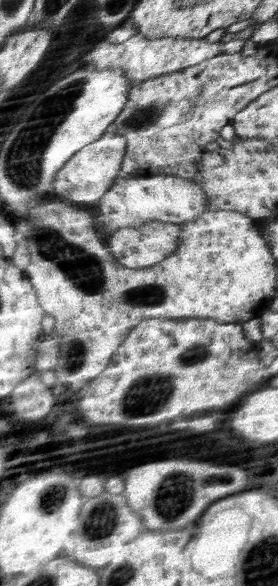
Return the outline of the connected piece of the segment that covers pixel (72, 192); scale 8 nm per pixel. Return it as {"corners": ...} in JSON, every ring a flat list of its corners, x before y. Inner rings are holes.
{"corners":[[113,129,105,132,105,135,95,143,85,147,79,154,60,171,57,176,53,193,59,193,58,199,79,203,83,207,97,207,89,203,99,203,112,190,119,180,123,169,125,157,129,149,129,138,125,134,115,132]]}

